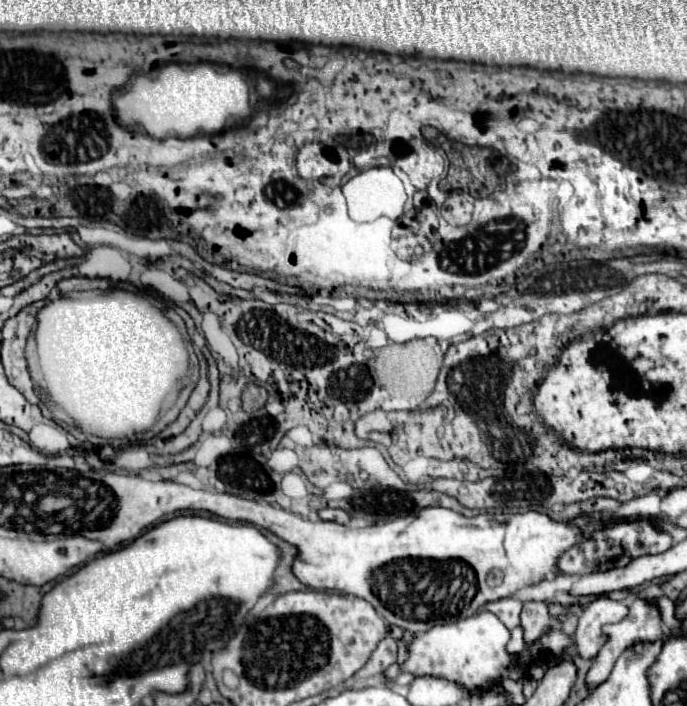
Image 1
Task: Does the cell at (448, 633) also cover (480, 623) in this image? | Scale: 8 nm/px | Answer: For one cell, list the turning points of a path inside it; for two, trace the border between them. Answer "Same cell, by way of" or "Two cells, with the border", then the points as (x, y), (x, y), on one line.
Same cell, by way of (466, 634)

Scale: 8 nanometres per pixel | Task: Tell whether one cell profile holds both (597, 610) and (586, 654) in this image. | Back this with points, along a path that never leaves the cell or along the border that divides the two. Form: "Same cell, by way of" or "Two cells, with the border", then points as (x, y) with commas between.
Same cell, by way of (582, 627)

